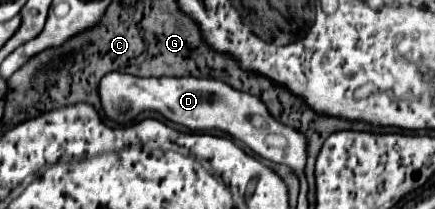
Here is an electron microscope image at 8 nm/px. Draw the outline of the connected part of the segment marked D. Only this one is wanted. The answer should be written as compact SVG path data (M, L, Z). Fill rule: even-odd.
M107 73L99 83L103 113L119 125L129 123L141 111L159 111L165 119L179 123L191 131L221 129L231 137L249 145L259 157L273 163L289 165L303 181L307 163L307 137L293 127L281 125L265 107L265 103L249 93L237 91L217 79L199 77L131 77L125 73Z

